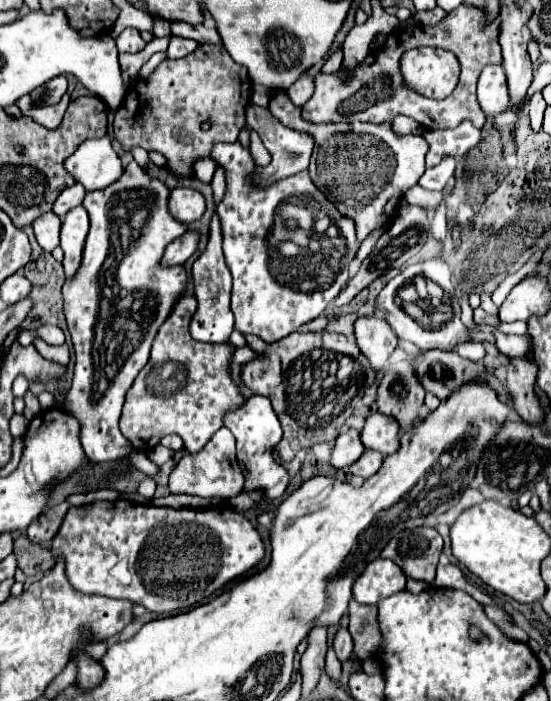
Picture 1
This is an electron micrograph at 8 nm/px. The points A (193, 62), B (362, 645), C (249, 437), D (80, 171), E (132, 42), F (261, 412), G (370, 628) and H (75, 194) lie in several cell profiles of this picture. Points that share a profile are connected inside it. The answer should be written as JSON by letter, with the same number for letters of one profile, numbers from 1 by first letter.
{"A":1,"B":2,"C":3,"D":4,"E":5,"F":3,"G":2,"H":6}

